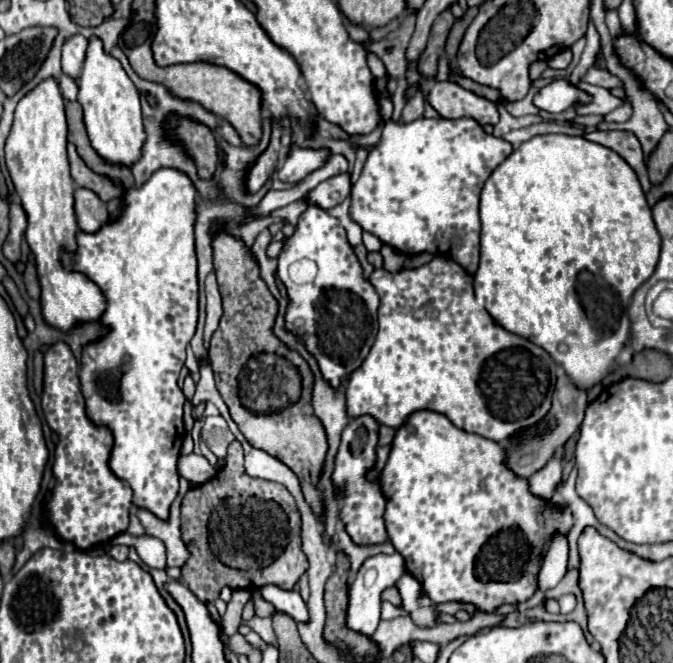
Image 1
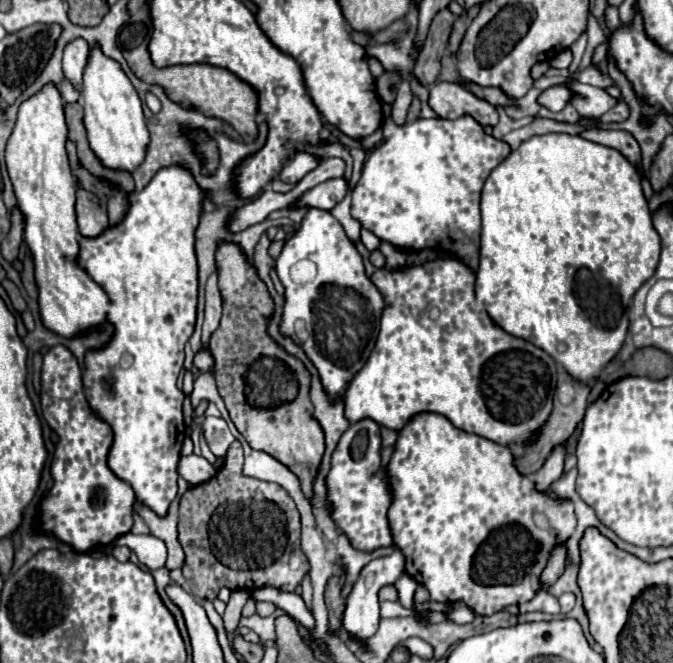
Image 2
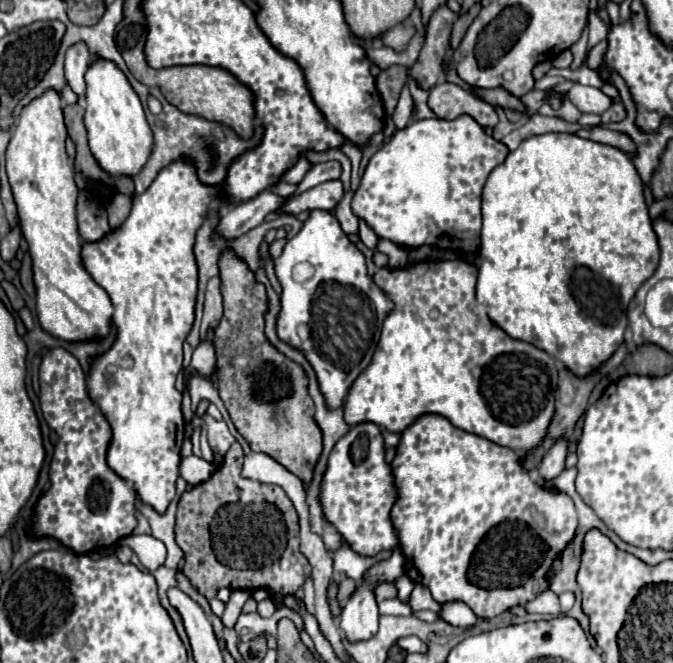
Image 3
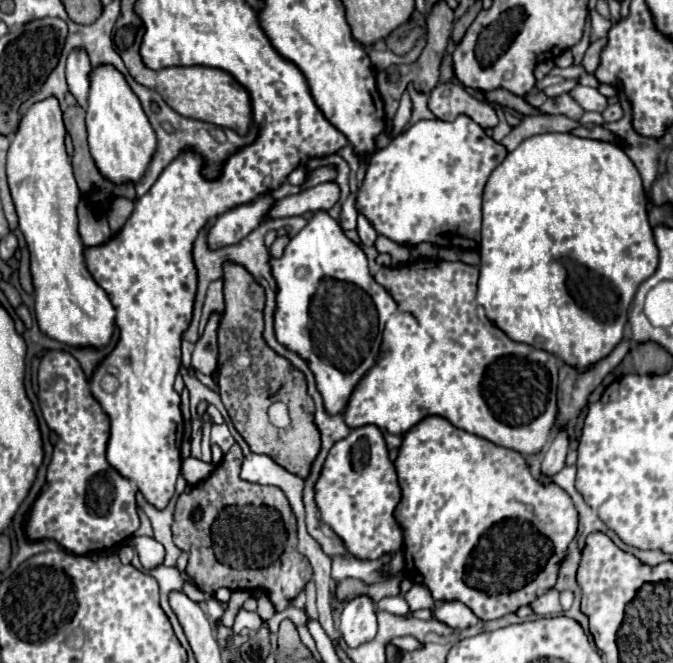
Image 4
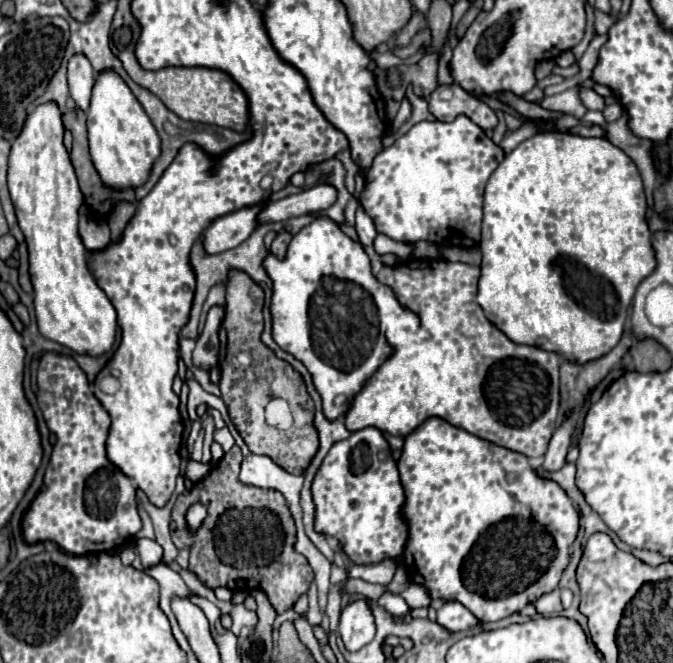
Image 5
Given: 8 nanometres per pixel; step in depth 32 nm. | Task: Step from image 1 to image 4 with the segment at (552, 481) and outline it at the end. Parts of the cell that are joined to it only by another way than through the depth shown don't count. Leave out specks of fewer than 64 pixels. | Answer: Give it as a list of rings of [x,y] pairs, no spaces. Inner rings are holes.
[[[564,428],[564,432],[556,432],[556,434],[554,434],[548,450],[544,452],[542,472],[548,474],[548,476],[560,472],[560,470],[564,468],[566,452],[568,452],[568,428]]]

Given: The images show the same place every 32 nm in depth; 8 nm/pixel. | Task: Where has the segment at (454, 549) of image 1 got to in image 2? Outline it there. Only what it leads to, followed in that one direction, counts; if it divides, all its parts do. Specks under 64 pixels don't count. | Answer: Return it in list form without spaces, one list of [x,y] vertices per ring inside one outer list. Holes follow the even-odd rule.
[[[434,412],[414,416],[398,434],[394,456],[388,464],[394,494],[388,510],[394,544],[406,558],[406,574],[428,588],[436,602],[464,602],[478,616],[492,616],[506,606],[528,602],[542,590],[540,574],[552,550],[572,536],[576,514],[570,500],[536,490],[528,476],[516,472],[512,452],[478,434],[464,432]]]

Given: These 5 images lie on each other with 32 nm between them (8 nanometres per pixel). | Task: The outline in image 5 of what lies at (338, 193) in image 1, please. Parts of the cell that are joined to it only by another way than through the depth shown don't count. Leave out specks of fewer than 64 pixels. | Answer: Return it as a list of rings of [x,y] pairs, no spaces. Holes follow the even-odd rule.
[[[320,184],[316,188],[304,190],[294,196],[286,196],[278,202],[268,202],[262,206],[258,212],[258,224],[270,224],[270,222],[280,222],[288,220],[294,216],[302,214],[314,214],[330,208],[336,200],[336,190],[332,186]]]

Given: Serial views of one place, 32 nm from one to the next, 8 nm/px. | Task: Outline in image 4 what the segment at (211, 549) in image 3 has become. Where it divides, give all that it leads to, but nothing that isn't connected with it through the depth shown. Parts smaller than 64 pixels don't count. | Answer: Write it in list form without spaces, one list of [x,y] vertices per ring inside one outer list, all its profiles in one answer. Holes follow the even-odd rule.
[[[234,444],[206,480],[178,498],[172,530],[186,532],[190,542],[186,574],[190,574],[204,592],[212,594],[222,586],[250,592],[262,588],[268,592],[274,608],[282,612],[312,580],[312,566],[296,552],[296,518],[284,492],[274,486],[252,486],[250,482],[240,480],[240,464],[242,450]],[[234,496],[264,496],[264,506],[232,506],[230,500]],[[196,506],[204,510],[204,518],[200,522],[190,522],[190,510]],[[246,568],[262,568],[262,574],[240,572]]]

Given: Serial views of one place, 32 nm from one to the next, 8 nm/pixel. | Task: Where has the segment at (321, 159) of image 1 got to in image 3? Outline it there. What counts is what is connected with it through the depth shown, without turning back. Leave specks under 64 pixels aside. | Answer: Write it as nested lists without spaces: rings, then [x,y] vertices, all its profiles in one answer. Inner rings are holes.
[[[300,158],[300,160],[282,176],[282,180],[284,180],[284,182],[290,182],[290,184],[300,184],[300,180],[304,178],[304,174],[306,174],[310,168],[312,168],[312,164],[310,164],[306,158]]]

